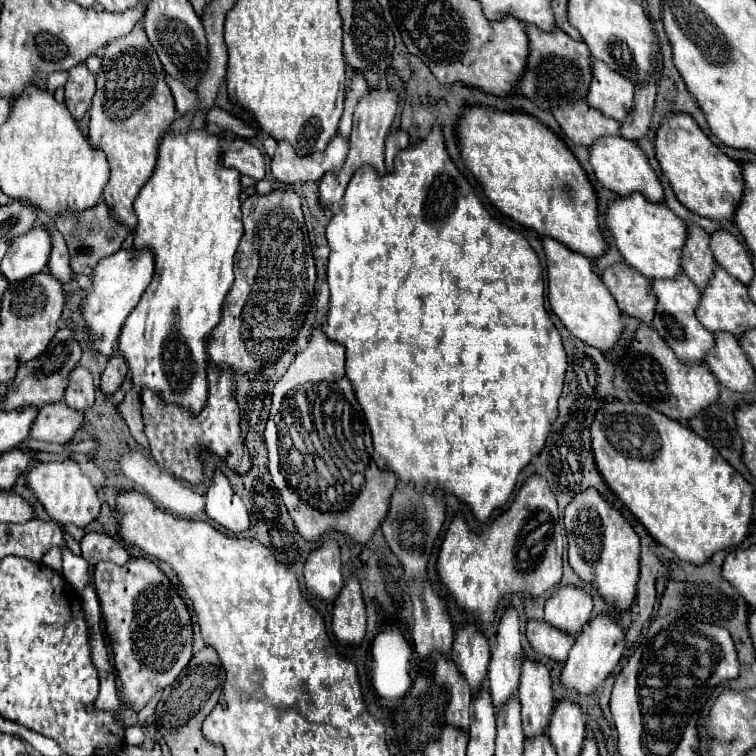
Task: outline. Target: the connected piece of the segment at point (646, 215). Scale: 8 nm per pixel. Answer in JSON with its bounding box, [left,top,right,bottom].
[606,193,688,279]

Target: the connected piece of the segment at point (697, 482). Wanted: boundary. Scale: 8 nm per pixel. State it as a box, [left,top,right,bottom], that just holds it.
[592,403,754,565]

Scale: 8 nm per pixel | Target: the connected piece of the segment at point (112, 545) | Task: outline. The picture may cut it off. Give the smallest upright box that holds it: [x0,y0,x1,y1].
[80,531,132,565]

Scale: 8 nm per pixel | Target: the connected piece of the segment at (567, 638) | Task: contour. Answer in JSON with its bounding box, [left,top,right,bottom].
[526,619,574,663]

